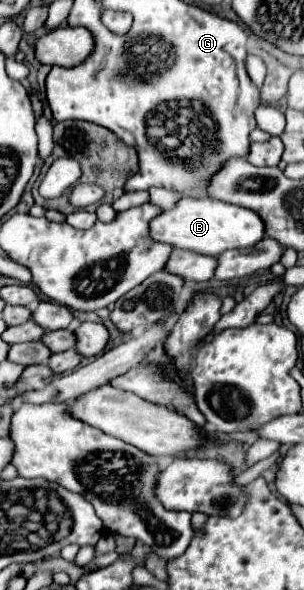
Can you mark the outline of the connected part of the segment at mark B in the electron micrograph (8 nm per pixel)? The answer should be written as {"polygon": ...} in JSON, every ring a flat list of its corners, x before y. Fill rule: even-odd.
{"polygon":[[182,198,176,208,162,212,150,224,150,234,154,240,168,242,174,248,184,248,200,252,206,256,220,256,230,248,250,248,266,238,262,218,248,208,218,202,212,198]]}

